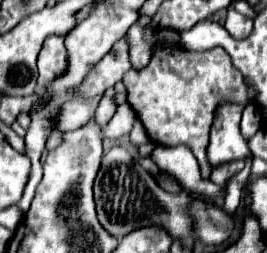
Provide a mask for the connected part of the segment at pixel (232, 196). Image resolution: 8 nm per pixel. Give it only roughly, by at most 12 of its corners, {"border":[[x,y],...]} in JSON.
{"border":[[250,160],[226,185],[222,209],[233,215],[250,176]]}

